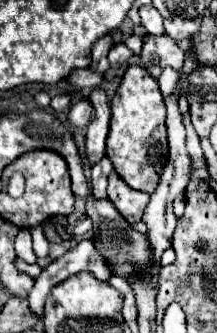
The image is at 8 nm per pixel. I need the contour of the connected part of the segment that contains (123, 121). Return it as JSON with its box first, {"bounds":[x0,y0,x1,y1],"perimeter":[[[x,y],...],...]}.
{"bounds":[107,66,167,194],"perimeter":[[[129,66],[111,100],[111,124],[107,134],[107,156],[115,172],[133,188],[153,194],[159,182],[157,160],[167,160],[165,102],[159,84],[141,66]]]}

